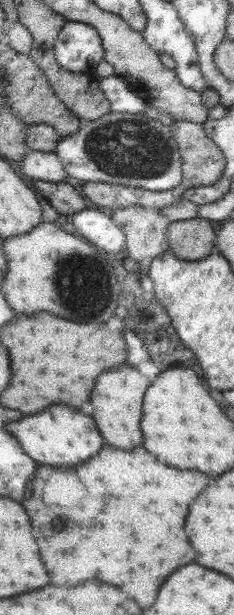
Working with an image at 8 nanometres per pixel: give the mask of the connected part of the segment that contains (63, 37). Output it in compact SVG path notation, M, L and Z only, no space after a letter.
M65 21L56 35L50 54L60 68L68 72L92 75L103 57L101 38L91 26Z

